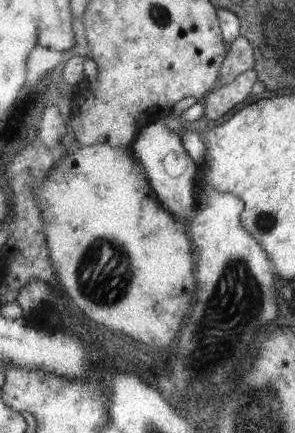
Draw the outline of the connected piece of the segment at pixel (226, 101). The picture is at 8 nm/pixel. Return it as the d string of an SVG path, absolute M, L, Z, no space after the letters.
M253 69L238 75L228 84L221 82L202 99L206 117L210 121L218 121L226 113L230 113L236 105L248 99L257 80L257 72Z

